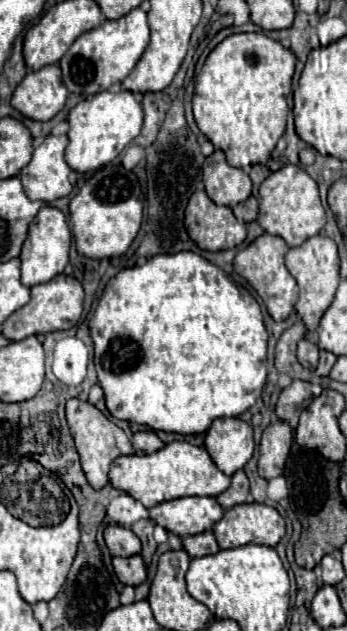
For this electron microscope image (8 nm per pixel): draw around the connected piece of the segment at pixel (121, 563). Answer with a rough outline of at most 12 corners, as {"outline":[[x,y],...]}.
{"outline":[[141,556],[113,558],[119,582],[139,586],[145,582]]}

